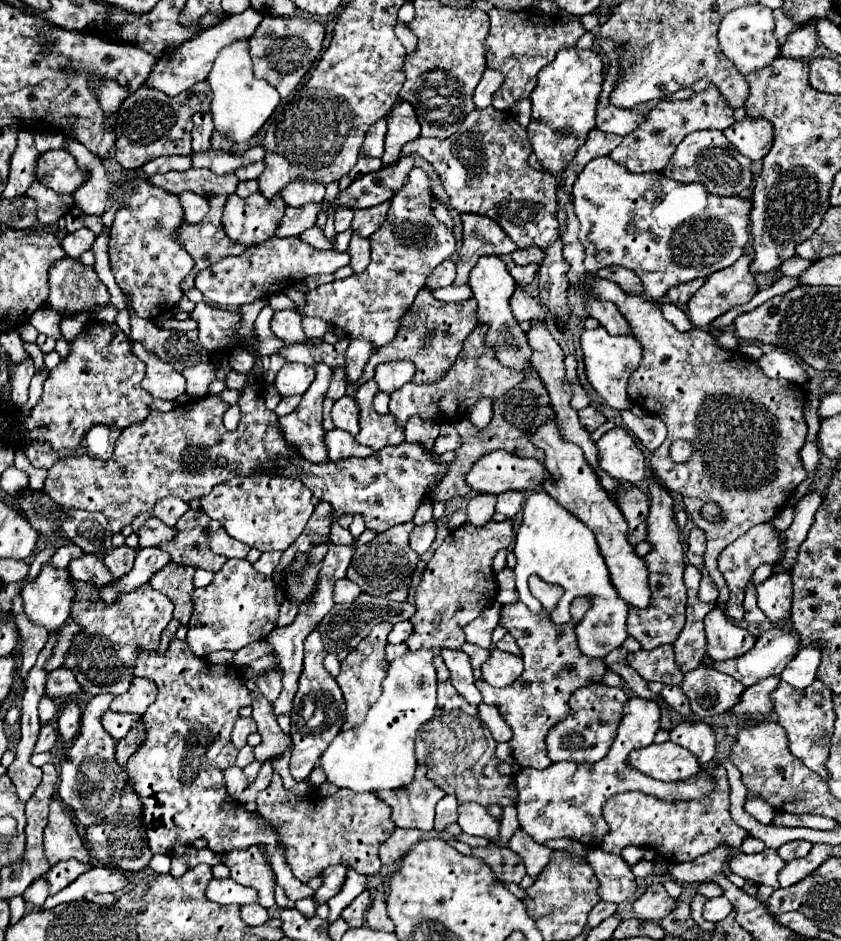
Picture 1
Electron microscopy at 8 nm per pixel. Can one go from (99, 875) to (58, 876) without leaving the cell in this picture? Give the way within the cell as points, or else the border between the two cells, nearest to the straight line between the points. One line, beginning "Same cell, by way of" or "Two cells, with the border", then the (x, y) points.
Two cells, with the border (50, 895), (57, 894), (64, 888), (67, 888), (76, 878), (91, 870), (94, 863)

